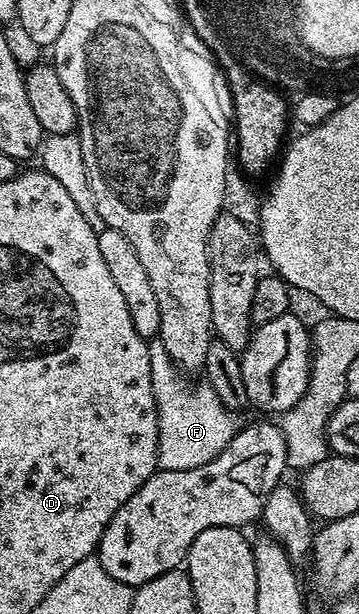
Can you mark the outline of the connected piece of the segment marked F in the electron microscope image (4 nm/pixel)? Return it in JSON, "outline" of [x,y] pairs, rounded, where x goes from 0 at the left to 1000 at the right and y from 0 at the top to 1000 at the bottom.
{"outline":[[[451,570],[423,572],[421,614],[443,682],[440,761],[457,769],[538,765],[549,759],[571,759],[571,752],[624,736],[657,704],[669,702],[671,691],[655,686],[657,673],[618,658],[616,648],[585,627],[574,622],[521,627],[524,614],[504,609],[501,601]]]}

